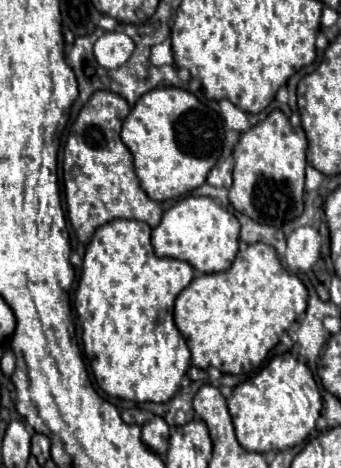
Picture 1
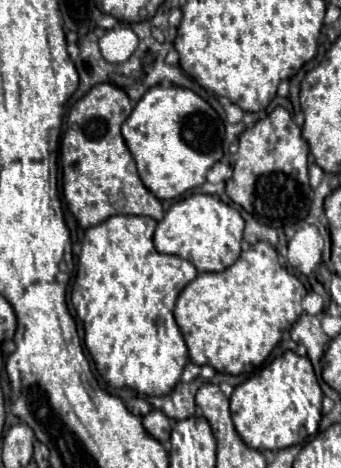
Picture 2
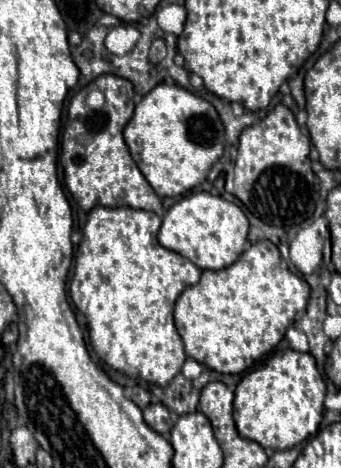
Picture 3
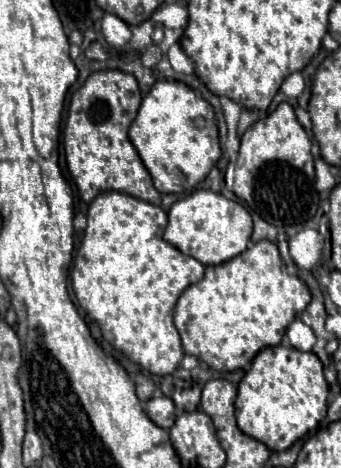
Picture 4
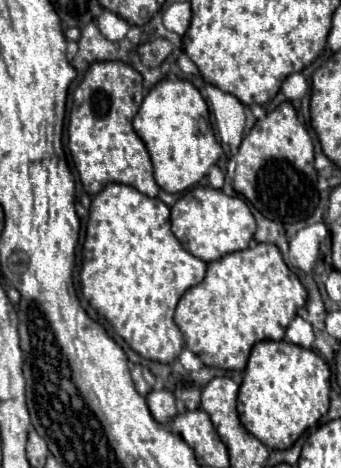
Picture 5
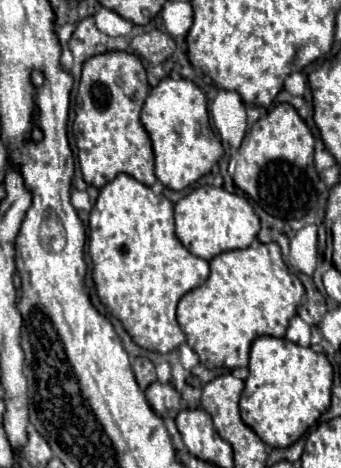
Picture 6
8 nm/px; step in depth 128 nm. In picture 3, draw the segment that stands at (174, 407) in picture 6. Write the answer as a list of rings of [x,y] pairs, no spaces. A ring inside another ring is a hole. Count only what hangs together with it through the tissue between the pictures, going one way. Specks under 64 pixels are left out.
[[[152,402],[150,406],[144,408],[144,420],[146,424],[156,430],[158,434],[162,434],[164,438],[170,438],[170,428],[172,428],[172,420],[170,420],[170,410],[164,408],[164,404],[160,402]]]

